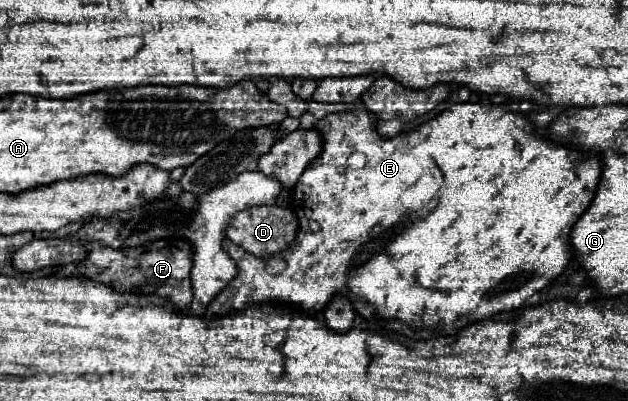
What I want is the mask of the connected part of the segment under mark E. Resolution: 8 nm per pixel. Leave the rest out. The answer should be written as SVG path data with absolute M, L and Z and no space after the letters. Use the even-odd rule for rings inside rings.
M456 103L442 115L422 123L418 129L400 133L398 137L384 139L380 137L374 127L374 117L368 115L368 111L360 105L356 111L348 113L336 113L330 115L328 119L320 119L314 123L314 129L322 135L322 151L318 159L312 161L310 167L300 175L296 187L294 187L294 197L292 197L292 211L298 217L298 233L294 243L286 249L286 271L280 275L268 275L264 269L264 259L254 257L236 243L230 243L224 239L222 247L230 257L238 263L238 275L234 281L210 303L206 309L206 319L214 317L224 317L226 313L242 311L248 309L250 305L264 305L264 303L276 303L276 305L290 305L294 309L300 307L302 313L306 315L316 315L318 311L326 309L330 299L334 295L346 295L346 299L352 303L354 311L362 315L364 319L384 319L384 321L401 321L408 325L410 329L424 329L422 337L412 337L412 339L428 339L425 329L434 329L438 335L456 335L464 327L488 319L496 313L502 311L512 311L518 309L528 297L532 297L536 291L540 291L546 283L550 283L554 277L558 277L568 261L572 259L572 247L568 243L570 231L576 223L576 219L586 211L590 205L596 185L600 179L600 157L582 157L574 149L566 149L560 145L550 143L544 137L536 137L532 123L520 115L520 113L508 113L504 105L480 105L480 103Z

